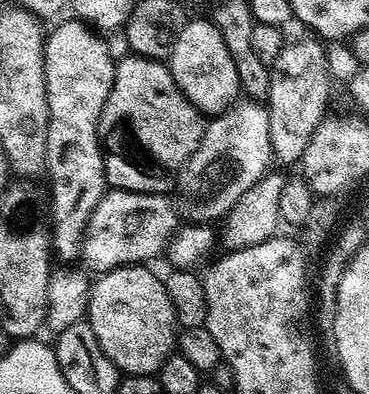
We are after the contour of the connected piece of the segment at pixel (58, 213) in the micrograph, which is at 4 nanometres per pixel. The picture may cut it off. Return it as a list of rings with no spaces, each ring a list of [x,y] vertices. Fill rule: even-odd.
[[[69,18],[69,23],[57,22],[56,28],[47,32],[44,40],[44,68],[46,69],[46,93],[48,94],[48,140],[46,141],[46,171],[52,174],[52,187],[50,186],[50,230],[52,232],[52,249],[57,260],[59,259],[77,259],[81,258],[84,249],[84,231],[88,227],[90,217],[98,205],[98,201],[103,197],[106,190],[106,180],[104,178],[104,152],[102,150],[101,140],[96,134],[100,124],[100,114],[106,105],[106,97],[110,97],[110,89],[114,85],[116,76],[116,63],[112,55],[108,52],[106,44],[102,43],[100,38],[87,24],[81,23],[79,19]]]

